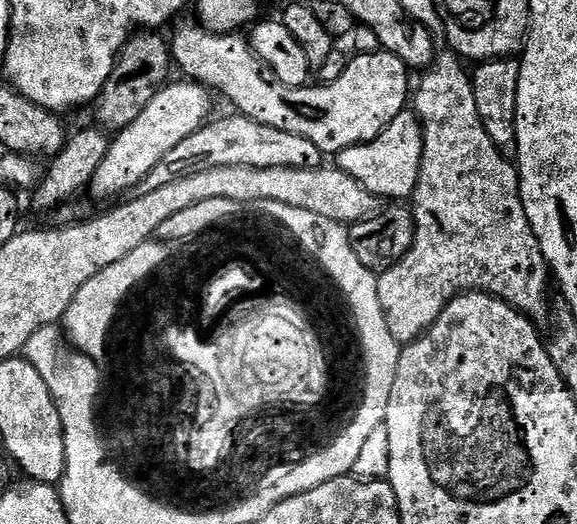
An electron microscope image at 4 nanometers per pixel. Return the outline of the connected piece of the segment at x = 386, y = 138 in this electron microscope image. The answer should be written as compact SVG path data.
M406 110L398 114L371 142L356 144L336 153L336 167L342 168L355 182L363 182L371 194L385 202L405 202L412 197L419 182L419 170L423 162L423 138L425 131L417 113Z

